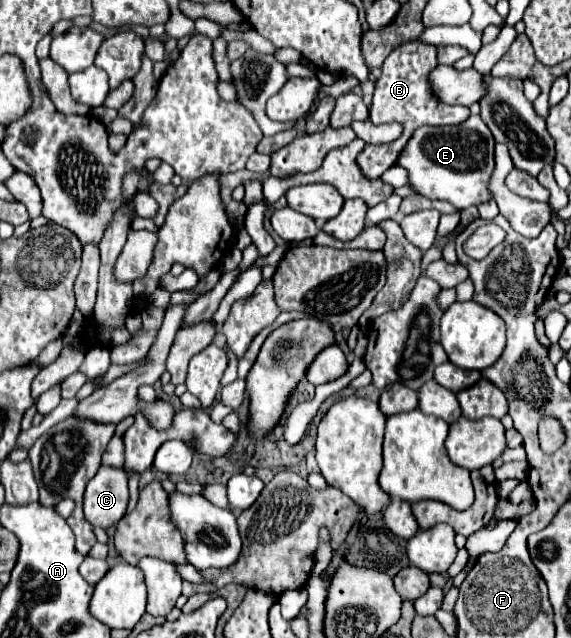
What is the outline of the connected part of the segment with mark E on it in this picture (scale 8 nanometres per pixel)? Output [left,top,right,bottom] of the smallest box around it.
[395,116,495,210]

